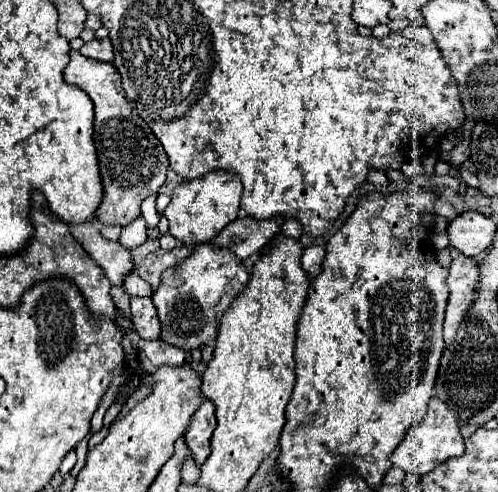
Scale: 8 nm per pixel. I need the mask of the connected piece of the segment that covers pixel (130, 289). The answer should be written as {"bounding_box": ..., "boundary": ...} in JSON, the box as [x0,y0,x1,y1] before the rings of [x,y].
{"bounding_box":[124,271,152,297],"boundary":[[[134,271],[128,275],[126,285],[124,285],[124,291],[126,291],[130,297],[150,297],[150,295],[152,295],[150,283],[142,281]]]}

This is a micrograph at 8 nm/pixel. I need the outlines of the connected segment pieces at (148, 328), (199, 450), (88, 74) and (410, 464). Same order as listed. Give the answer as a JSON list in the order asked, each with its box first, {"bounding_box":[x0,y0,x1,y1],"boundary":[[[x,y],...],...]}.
[{"bounding_box":[132,299,160,339],"boundary":[[[132,299],[132,323],[134,331],[142,339],[158,339],[160,335],[160,323],[154,311],[152,299]]]},{"bounding_box":[186,399,216,465],"boundary":[[[206,399],[194,413],[194,419],[190,421],[190,427],[186,431],[186,443],[192,451],[196,465],[202,465],[202,461],[208,459],[210,437],[214,429],[216,429],[216,407],[210,399]]]},{"bounding_box":[64,51,168,227],"boundary":[[[70,51],[70,63],[64,69],[64,81],[86,91],[96,109],[94,145],[104,181],[104,201],[102,209],[98,209],[98,219],[100,223],[124,227],[140,215],[140,203],[164,185],[168,171],[166,153],[144,119],[140,119],[134,105],[126,99],[120,75],[112,63],[90,61],[78,51]]]},{"bounding_box":[392,397,464,475],"boundary":[[[432,397],[424,419],[408,429],[404,441],[392,453],[392,463],[394,463],[394,467],[402,469],[404,473],[426,475],[426,473],[434,471],[440,463],[444,463],[452,457],[460,457],[462,453],[464,453],[464,439],[460,435],[458,417],[454,417],[454,411],[450,411],[446,403]]]}]

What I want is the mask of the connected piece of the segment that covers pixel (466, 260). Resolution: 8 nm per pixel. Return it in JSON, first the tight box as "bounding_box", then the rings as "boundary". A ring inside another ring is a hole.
{"bounding_box":[444,247,478,347],"boundary":[[[448,247],[448,251],[452,257],[452,265],[448,271],[448,281],[446,281],[450,287],[446,321],[444,321],[444,345],[446,347],[452,343],[456,329],[462,323],[462,317],[472,303],[472,293],[474,293],[476,281],[478,281],[478,267],[476,267],[474,259],[462,255],[454,247]]]}

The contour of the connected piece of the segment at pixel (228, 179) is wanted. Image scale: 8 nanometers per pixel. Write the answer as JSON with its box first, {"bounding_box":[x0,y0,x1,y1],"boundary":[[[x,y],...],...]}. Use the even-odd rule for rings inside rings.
{"bounding_box":[164,171,242,247],"boundary":[[[216,171],[194,181],[184,181],[174,189],[172,201],[164,215],[170,221],[170,233],[184,245],[194,247],[200,243],[210,243],[226,225],[230,225],[240,209],[242,183],[234,173]]]}

